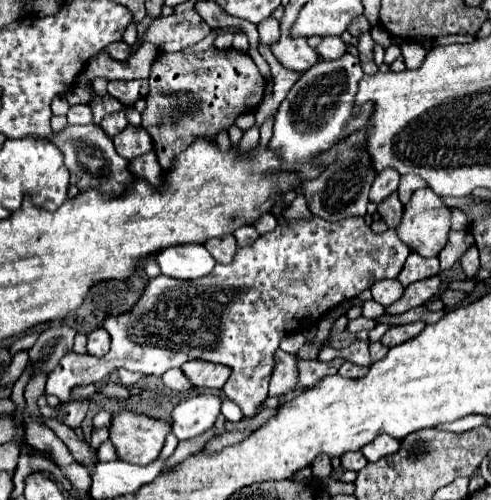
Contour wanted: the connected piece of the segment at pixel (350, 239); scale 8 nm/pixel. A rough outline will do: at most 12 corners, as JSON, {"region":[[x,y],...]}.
{"region":[[363,217],[291,219],[197,281],[149,279],[45,391],[203,359],[253,417],[289,333],[395,279]]}

